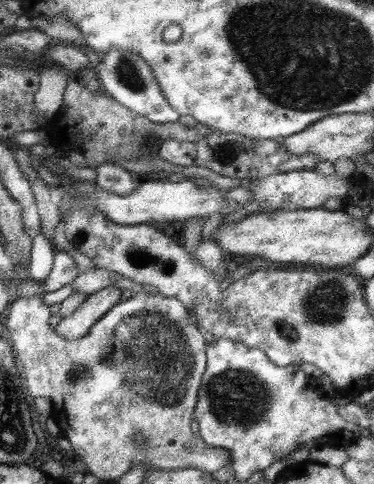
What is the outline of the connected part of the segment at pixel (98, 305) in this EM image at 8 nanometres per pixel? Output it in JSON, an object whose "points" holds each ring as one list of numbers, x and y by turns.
{"points":[[113,286,89,294,74,312,61,318,58,323,54,323,52,329,63,339,76,340,76,338,84,336,90,326,100,320,105,312,118,304,120,297,120,289]]}

